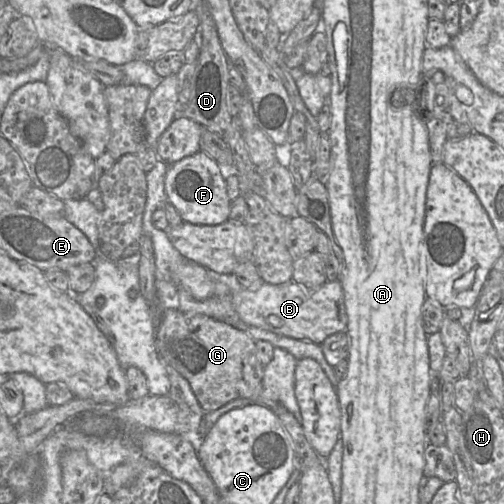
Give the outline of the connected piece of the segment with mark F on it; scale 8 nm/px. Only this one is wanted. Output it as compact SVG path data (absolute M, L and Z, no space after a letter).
M204 151L170 164L165 176L167 201L178 211L184 222L196 225L219 225L229 220L230 199L226 190L226 173Z

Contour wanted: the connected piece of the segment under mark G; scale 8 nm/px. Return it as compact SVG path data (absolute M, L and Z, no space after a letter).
M168 309L157 326L156 350L169 370L177 371L189 382L204 412L215 411L238 398L257 402L261 395L264 366L257 356L256 341L223 321Z

